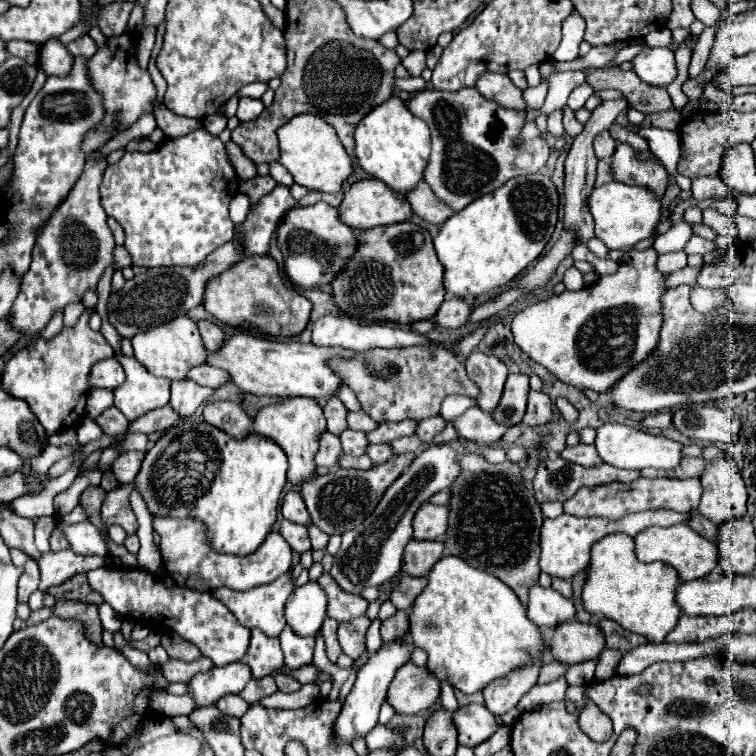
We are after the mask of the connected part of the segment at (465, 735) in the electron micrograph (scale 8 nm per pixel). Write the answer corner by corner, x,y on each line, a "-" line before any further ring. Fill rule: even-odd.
466,705
454,713
454,723
458,729
458,743
466,747
476,747
498,729
496,717
484,705

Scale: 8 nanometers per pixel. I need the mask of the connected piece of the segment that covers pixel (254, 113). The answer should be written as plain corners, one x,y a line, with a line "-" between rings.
242,97
238,103
238,117
258,117
262,113
264,105
260,105
258,99

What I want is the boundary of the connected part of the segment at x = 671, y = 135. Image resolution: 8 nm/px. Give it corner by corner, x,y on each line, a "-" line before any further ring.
640,127
638,135
648,141
652,155
658,157
658,161
668,169
668,173
675,178
678,186
682,190
691,190
691,179
678,174
676,170
680,159
680,135
674,131
650,129
650,127

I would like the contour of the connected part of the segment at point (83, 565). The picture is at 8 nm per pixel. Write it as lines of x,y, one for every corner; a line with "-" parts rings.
70,549
58,551
58,553
42,553
38,567
40,567
40,591
48,591
54,585
64,583
68,577
74,577
76,573
88,573
92,569
98,569
106,563
108,557
92,555
92,557
80,557
72,553

